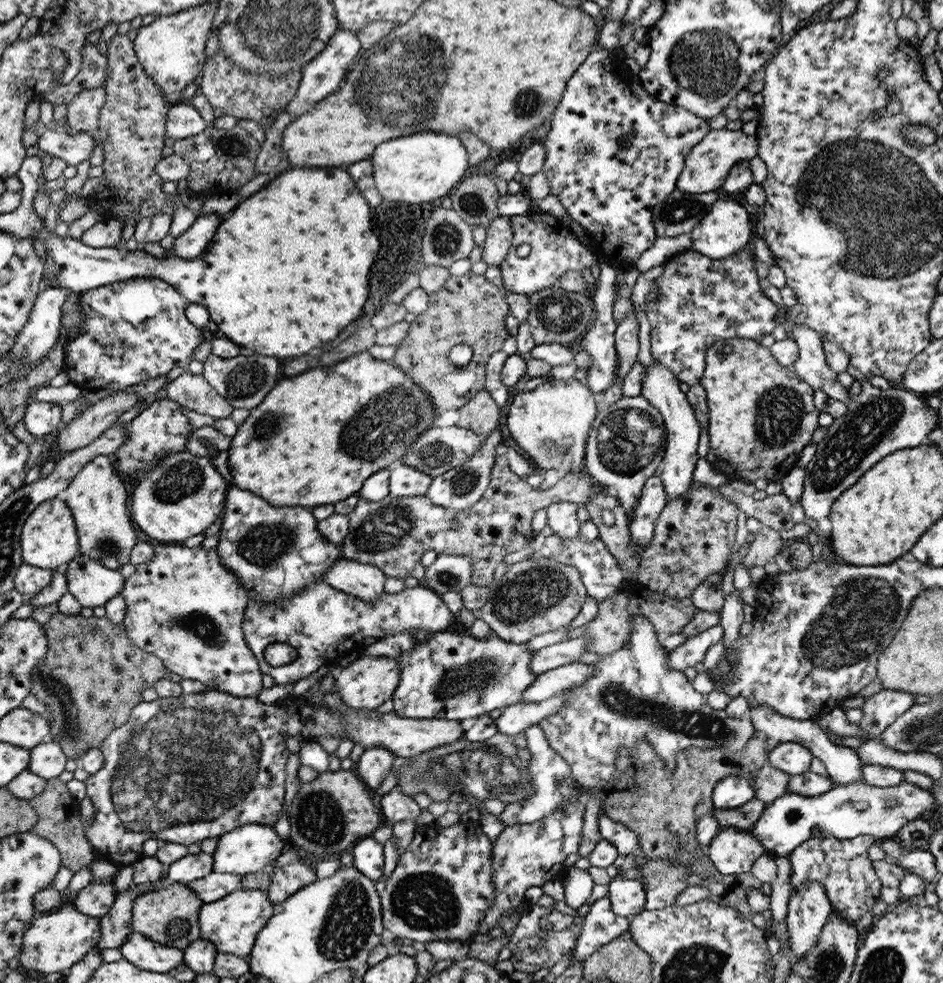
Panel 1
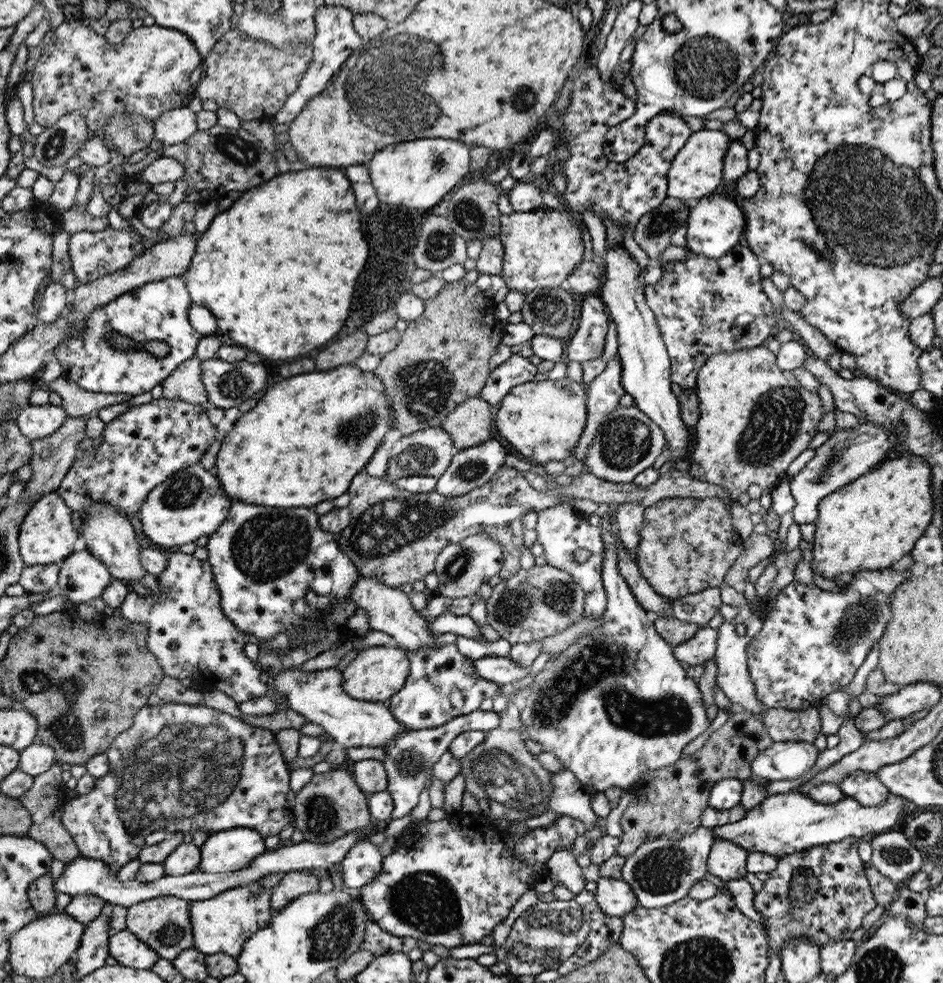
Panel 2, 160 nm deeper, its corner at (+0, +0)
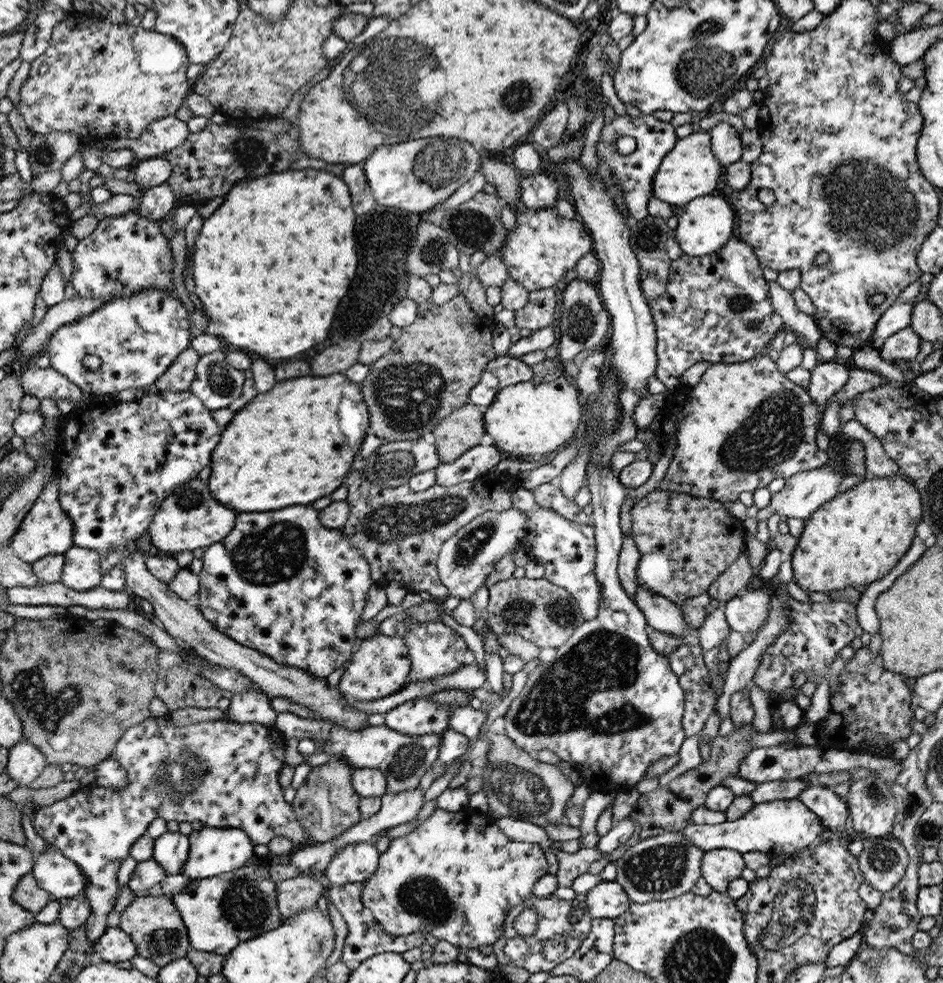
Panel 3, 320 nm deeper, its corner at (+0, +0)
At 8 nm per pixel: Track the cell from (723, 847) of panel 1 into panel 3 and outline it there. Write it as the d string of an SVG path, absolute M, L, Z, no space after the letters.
M715 848L706 851L702 857L701 878L716 892L726 893L730 884L741 878L742 871L746 868L743 854L727 848Z

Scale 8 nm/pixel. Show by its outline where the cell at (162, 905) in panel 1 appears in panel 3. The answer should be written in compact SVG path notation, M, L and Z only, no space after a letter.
M136 895L122 911L118 927L131 935L140 956L152 960L160 967L173 960L183 959L190 950L187 925L183 923L183 917L170 896Z

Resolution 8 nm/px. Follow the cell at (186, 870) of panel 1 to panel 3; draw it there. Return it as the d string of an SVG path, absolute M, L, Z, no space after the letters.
M166 831L155 839L153 859L164 868L166 875L180 874L190 855L189 838L177 832Z

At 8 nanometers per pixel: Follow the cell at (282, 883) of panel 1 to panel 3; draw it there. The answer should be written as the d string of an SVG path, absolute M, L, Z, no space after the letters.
M297 874L290 879L282 880L278 883L278 907L279 912L285 918L292 918L297 914L300 914L302 911L314 910L317 908L316 902L318 902L318 898L325 894L324 887L322 886L322 882L316 882L316 877L308 878L307 874Z

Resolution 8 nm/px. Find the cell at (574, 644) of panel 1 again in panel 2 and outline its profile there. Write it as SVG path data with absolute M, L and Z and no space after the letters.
M484 657L473 660L477 675L484 680L491 680L503 687L510 688L514 680L528 676L529 667L518 667L509 657Z

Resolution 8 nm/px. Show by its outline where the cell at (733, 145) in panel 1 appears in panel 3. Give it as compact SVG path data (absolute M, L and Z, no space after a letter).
M694 130L690 135L678 138L678 142L664 156L653 178L653 196L662 202L682 208L697 196L710 195L718 186L723 166L711 149L711 136L708 131Z

